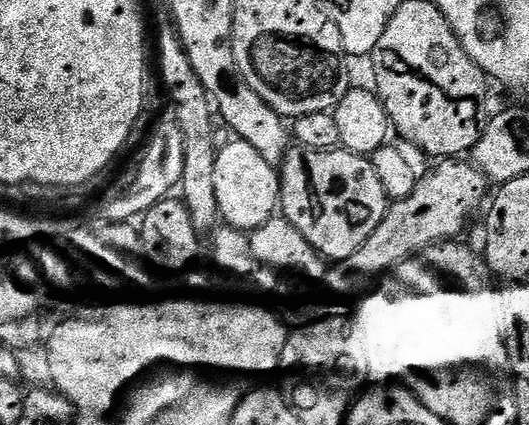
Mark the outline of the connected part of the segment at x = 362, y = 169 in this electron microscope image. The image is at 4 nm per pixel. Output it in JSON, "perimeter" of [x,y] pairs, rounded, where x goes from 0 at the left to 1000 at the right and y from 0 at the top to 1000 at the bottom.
{"perimeter":[[[550,341],[529,393],[533,424],[533,464],[529,468],[531,511],[543,513],[554,532],[597,584],[597,593],[626,619],[648,616],[711,546],[718,518],[726,518],[733,468],[726,433],[711,414],[698,369],[669,362],[664,353],[633,348],[628,353],[592,353],[580,344]]]}

